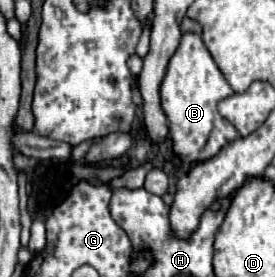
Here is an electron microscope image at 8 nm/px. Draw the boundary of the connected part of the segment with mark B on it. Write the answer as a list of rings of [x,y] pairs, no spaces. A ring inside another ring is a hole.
[[[183,32],[179,48],[171,56],[167,64],[165,78],[159,88],[161,94],[161,108],[169,120],[169,136],[173,140],[173,150],[183,162],[201,162],[213,158],[223,144],[227,144],[231,136],[229,122],[219,116],[217,102],[231,96],[233,90],[223,78],[221,70],[213,62],[209,50],[205,48],[201,34],[195,32]],[[215,132],[219,132],[219,144],[207,142],[209,138],[215,138]]]

